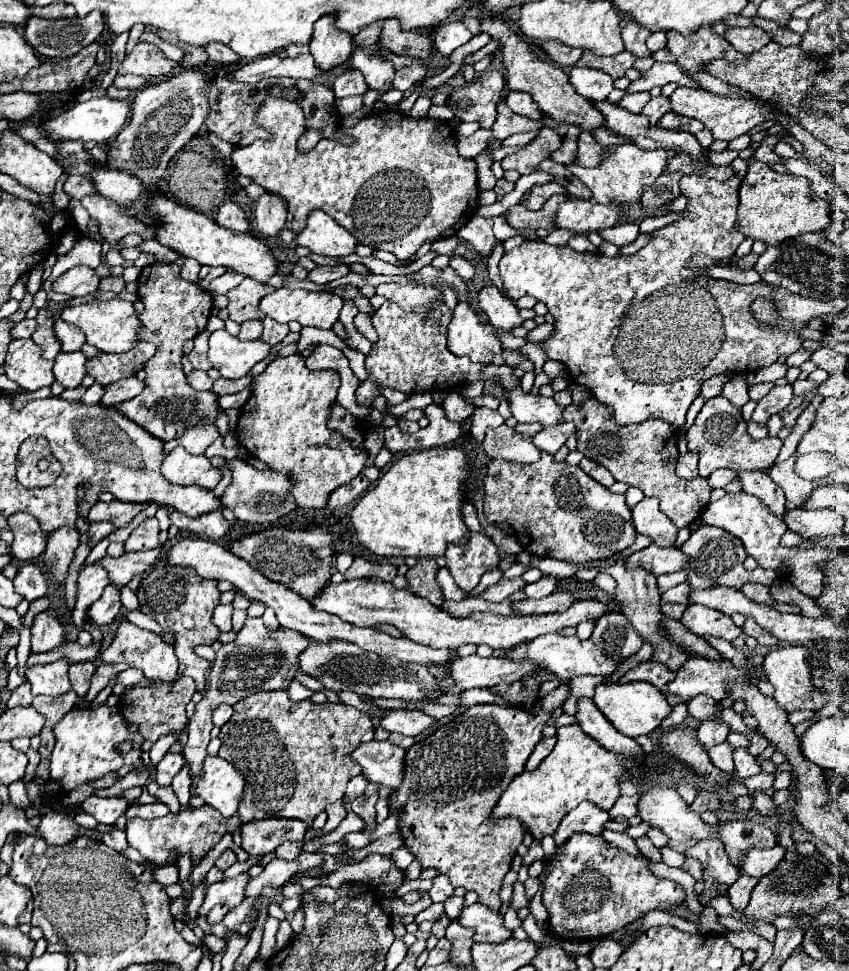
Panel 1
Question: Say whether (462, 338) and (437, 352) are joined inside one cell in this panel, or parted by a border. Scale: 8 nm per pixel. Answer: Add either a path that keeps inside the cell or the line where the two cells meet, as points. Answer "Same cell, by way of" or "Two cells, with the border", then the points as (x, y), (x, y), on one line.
Two cells, with the border (454, 309), (453, 319), (448, 327), (448, 349), (455, 356), (468, 356), (476, 363), (495, 364), (496, 366), (505, 365)

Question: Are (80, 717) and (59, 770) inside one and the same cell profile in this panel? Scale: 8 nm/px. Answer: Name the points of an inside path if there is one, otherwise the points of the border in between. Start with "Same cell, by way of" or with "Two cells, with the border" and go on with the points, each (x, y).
Same cell, by way of (69, 744)

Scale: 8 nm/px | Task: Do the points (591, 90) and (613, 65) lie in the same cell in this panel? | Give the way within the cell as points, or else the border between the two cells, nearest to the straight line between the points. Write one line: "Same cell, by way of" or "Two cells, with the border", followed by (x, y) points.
Two cells, with the border (578, 64), (589, 68), (598, 68), (599, 70), (603, 70), (603, 72), (606, 72), (609, 76), (612, 76), (615, 80)

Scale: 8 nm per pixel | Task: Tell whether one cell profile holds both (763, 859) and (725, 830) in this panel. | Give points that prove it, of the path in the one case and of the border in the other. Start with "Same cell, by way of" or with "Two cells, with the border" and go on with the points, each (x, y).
Two cells, with the border (739, 866), (741, 856), (747, 850), (772, 848), (773, 846), (776, 846), (778, 843)

